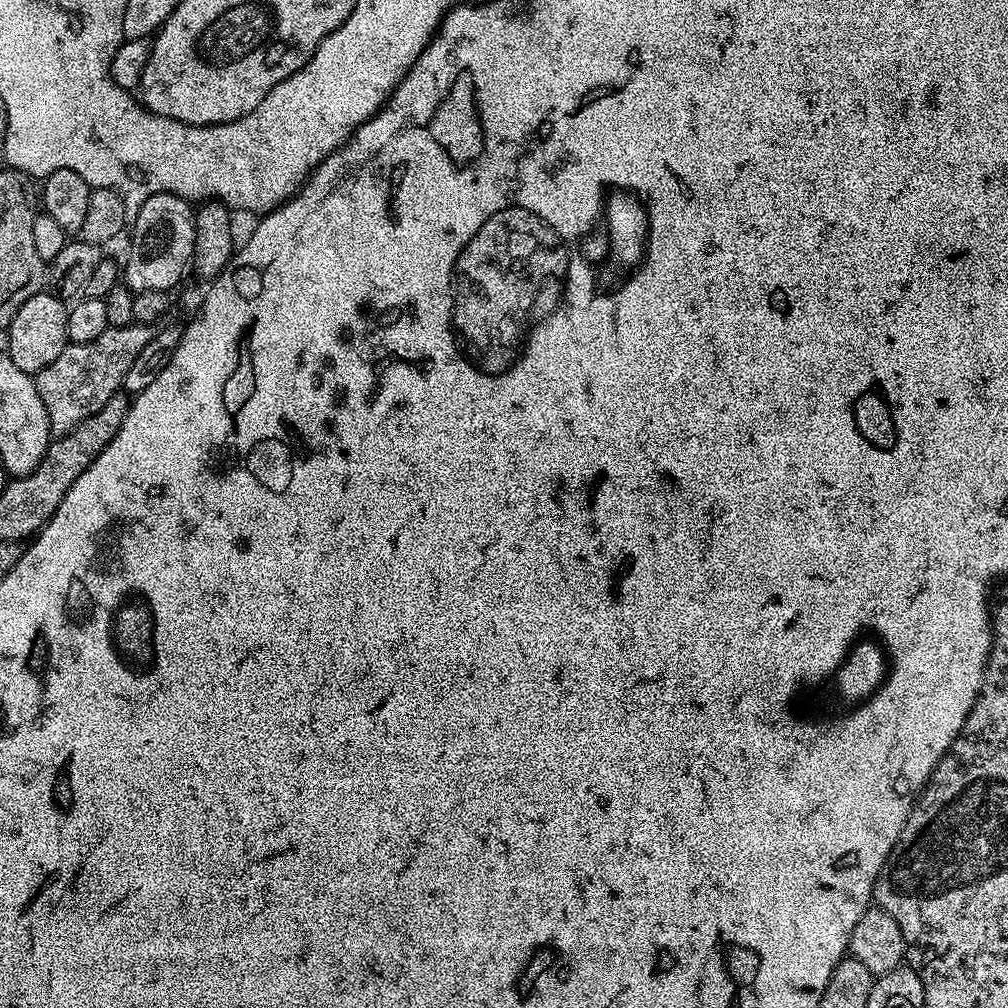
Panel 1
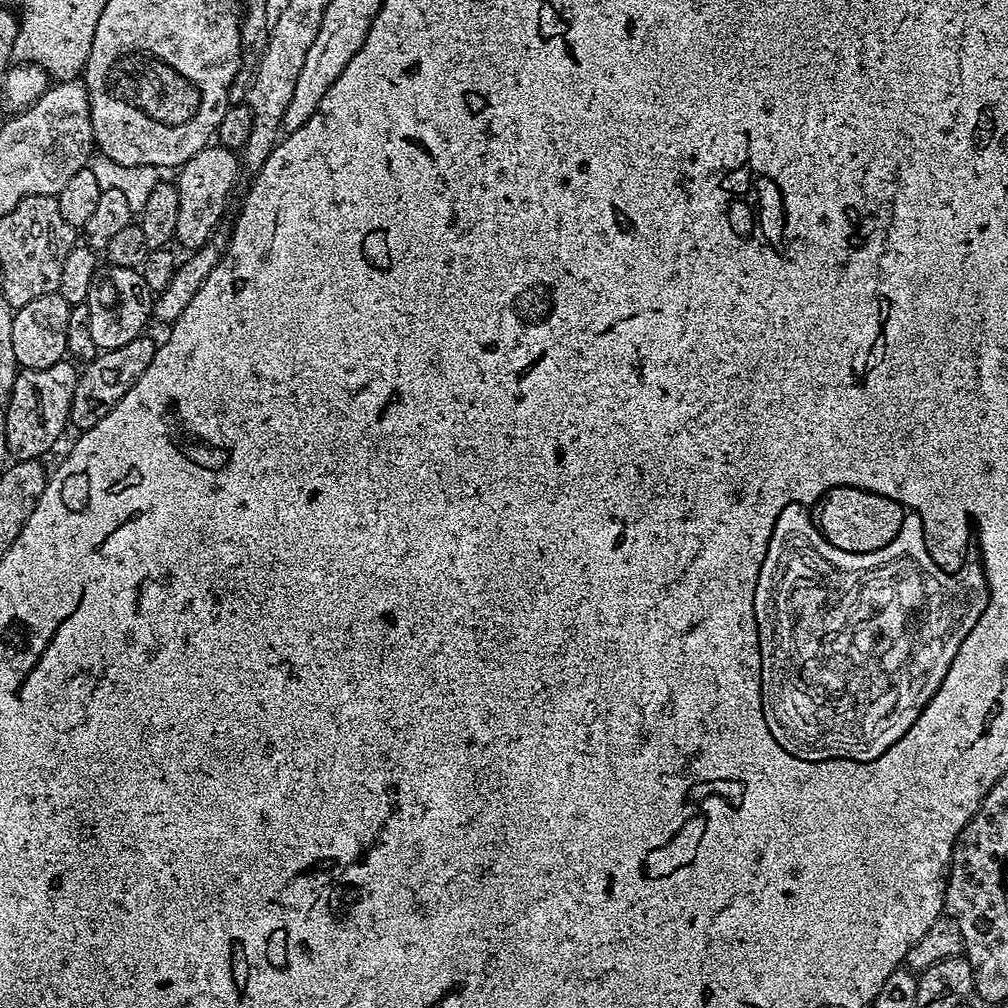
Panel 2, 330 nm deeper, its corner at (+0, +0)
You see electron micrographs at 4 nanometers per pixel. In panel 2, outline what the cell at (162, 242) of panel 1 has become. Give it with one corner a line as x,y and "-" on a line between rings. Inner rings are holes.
209,146
198,150
194,158
187,160
185,164
180,165
178,175
180,177
174,180
178,190
178,226
176,227
175,243
181,244
187,250
203,248
205,242
212,237
218,225
225,219
224,211
228,208
228,199
232,196
232,191
236,188
236,183
240,180
242,173
242,160
233,149
221,148
219,146

